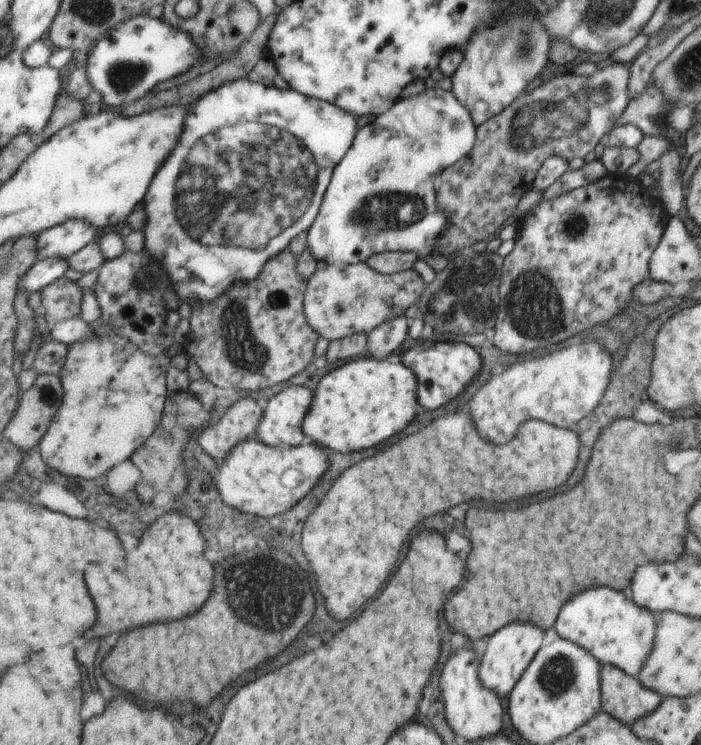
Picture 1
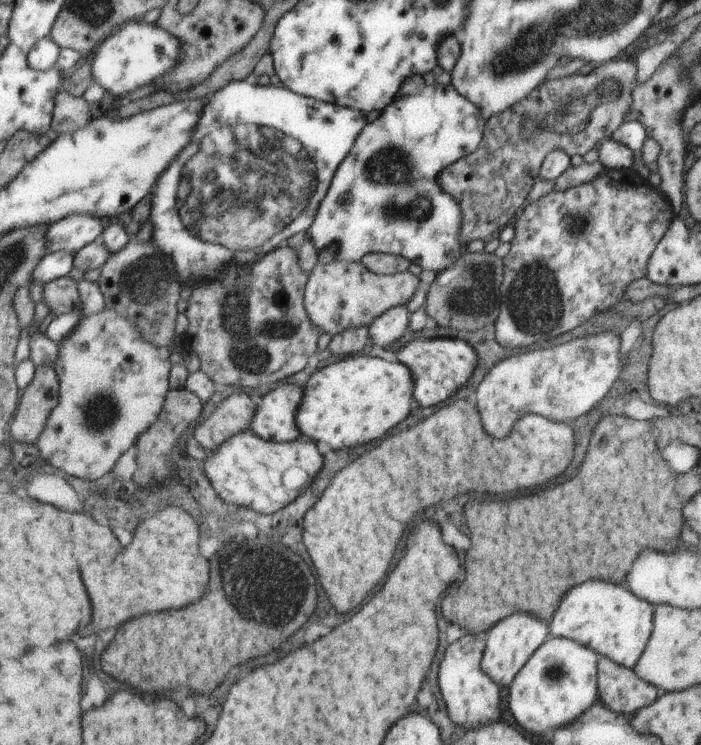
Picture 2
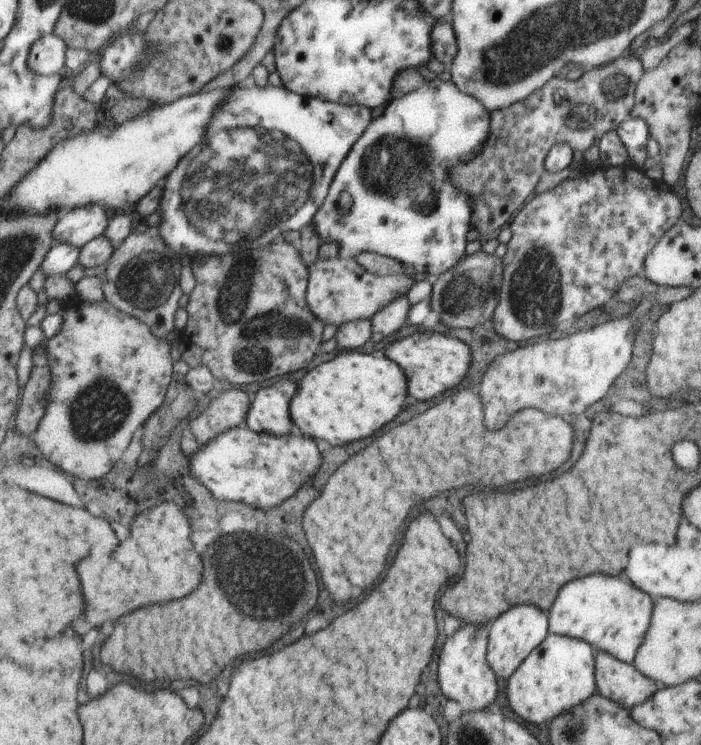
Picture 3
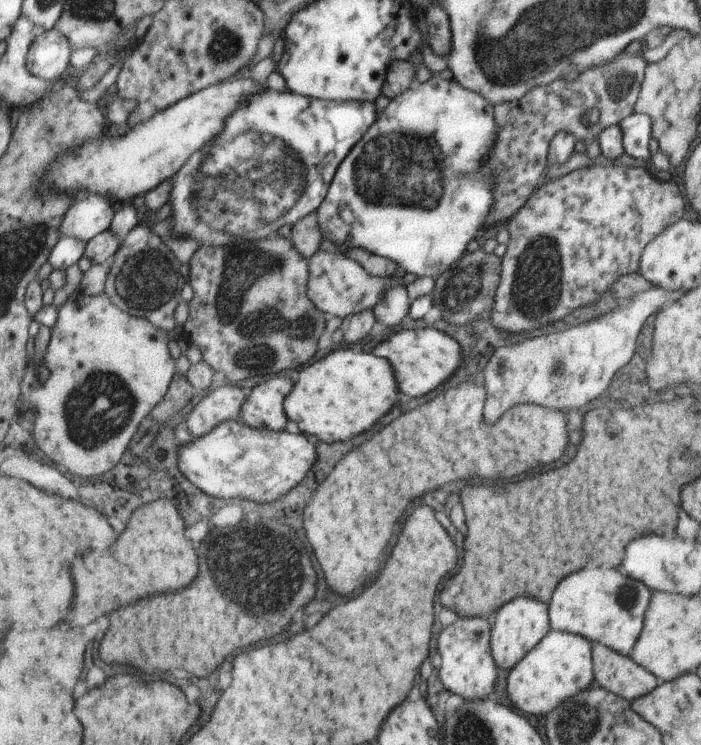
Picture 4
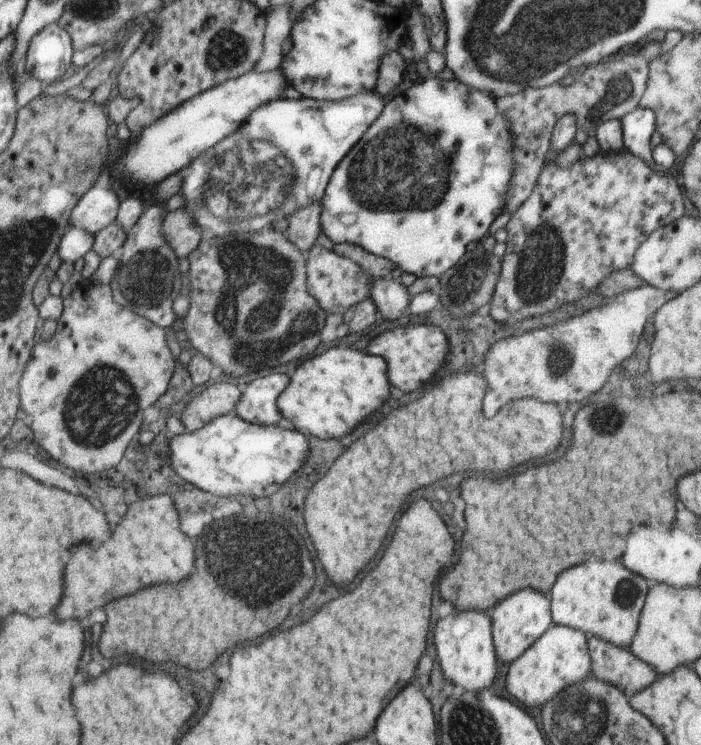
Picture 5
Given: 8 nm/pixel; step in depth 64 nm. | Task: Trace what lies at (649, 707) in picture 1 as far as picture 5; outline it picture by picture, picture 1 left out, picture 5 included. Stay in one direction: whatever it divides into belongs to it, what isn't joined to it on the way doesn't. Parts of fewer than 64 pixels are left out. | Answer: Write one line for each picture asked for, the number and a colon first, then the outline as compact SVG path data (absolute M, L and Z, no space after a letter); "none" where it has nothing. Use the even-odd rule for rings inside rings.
2: M599 656L597 672L599 702L615 714L633 716L659 698L659 690L655 686L639 678L633 670L627 670L609 658Z
3: M595 652L597 694L611 700L619 708L635 708L645 704L657 690L657 682L643 676L633 664L625 664L607 652Z
4: M591 644L593 658L593 682L601 690L617 694L619 698L633 702L651 694L659 680L645 668L635 664L629 656L621 656L607 646Z
5: M587 638L591 654L591 678L603 680L621 692L639 694L657 682L655 670L629 650L617 648L601 638Z

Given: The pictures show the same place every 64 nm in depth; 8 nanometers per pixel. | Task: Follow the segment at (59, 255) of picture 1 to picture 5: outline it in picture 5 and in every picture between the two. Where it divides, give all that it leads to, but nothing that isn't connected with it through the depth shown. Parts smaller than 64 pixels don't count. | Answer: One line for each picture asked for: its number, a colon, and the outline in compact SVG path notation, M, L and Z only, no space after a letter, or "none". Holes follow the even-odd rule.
2: M91 214L71 216L49 228L47 254L55 254L55 252L77 254L85 246L97 242L101 234L103 234L101 218L91 216Z
3: M87 206L73 212L65 212L61 214L61 220L55 228L55 240L61 244L83 248L89 242L101 238L107 224L109 220L103 206Z
4: M81 198L73 204L73 208L69 208L61 224L61 238L77 238L89 244L109 230L113 216L115 212L109 206L109 198Z
5: M101 178L79 202L79 206L71 214L71 226L91 232L97 236L103 228L111 226L117 218L119 202L117 194L109 186L107 178Z

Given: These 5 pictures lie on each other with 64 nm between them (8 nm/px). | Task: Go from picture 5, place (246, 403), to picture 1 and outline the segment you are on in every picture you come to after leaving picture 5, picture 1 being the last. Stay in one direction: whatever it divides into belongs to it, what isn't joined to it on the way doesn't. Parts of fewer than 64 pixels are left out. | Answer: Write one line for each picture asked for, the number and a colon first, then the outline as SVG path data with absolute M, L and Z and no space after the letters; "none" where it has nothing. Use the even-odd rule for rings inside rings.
1: M289 386L277 392L265 408L263 422L255 440L271 448L297 448L307 442L303 420L313 404L313 392L301 386Z
2: M281 384L273 392L265 394L261 398L261 404L257 406L257 416L251 426L251 434L257 438L263 438L265 442L295 442L303 440L299 426L297 426L297 414L305 400L305 390L295 384Z
3: M285 378L283 382L275 382L271 386L265 386L261 390L257 390L255 400L251 400L251 410L247 412L245 418L245 426L257 434L269 434L269 436L291 436L289 430L293 426L291 420L291 400L297 396L297 384L289 382L289 378Z
4: M281 374L255 386L243 404L239 422L243 422L245 426L251 426L255 430L281 432L287 422L283 402L291 394L293 386L295 386L295 382L291 382L289 378L285 378Z

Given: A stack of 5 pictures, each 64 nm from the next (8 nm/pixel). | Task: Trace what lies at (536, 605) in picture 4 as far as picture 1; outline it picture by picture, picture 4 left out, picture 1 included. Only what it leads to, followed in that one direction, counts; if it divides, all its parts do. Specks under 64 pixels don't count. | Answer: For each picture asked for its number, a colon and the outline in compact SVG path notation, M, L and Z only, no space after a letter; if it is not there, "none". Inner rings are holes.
1: M509 624L505 628L497 630L491 638L485 640L487 648L479 662L479 682L483 682L483 688L495 692L497 696L509 696L511 690L515 688L517 680L525 672L525 668L529 668L529 664L533 662L533 658L539 652L539 648L543 646L543 642L547 642L547 638L549 636L543 630L533 628L529 624Z
2: M513 614L505 620L501 620L495 628L487 630L487 650L481 660L481 670L501 688L509 688L517 672L529 662L529 658L543 646L543 642L549 638L549 626L545 622L539 622L535 618L529 618L525 614Z
3: M517 606L489 622L489 628L491 636L487 640L487 664L495 676L507 680L519 668L519 664L549 636L549 618L547 612L539 612L533 606Z

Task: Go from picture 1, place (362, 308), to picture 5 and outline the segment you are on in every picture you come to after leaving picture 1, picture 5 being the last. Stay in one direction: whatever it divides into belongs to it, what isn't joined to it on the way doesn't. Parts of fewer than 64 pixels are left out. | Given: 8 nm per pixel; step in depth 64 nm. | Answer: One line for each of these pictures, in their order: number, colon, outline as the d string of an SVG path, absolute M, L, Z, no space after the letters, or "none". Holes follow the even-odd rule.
2: M329 262L317 266L309 272L307 280L307 296L305 296L305 312L311 322L321 330L321 334L343 334L353 328L369 328L379 316L385 312L405 306L415 290L421 286L419 276L411 272L379 276L373 274L363 262Z
3: M317 260L311 268L311 278L307 284L307 306L311 314L315 314L323 324L333 324L335 328L345 326L349 322L365 322L371 320L379 310L387 308L393 300L407 296L407 290L415 284L411 276L391 274L391 276L375 276L367 274L357 260Z
4: M317 252L311 260L311 284L309 284L309 296L315 308L329 316L329 318L341 318L345 320L347 316L353 316L355 312L361 310L373 310L385 294L397 284L395 278L377 278L371 276L359 262L351 260L341 254L327 254L327 252Z
5: M313 246L307 254L307 288L309 294L319 302L319 306L327 312L327 314L341 314L345 316L345 312L349 308L353 308L357 302L367 300L371 296L371 288L375 284L375 280L369 280L369 276L363 272L363 268L337 254L331 250L323 250L321 246Z

